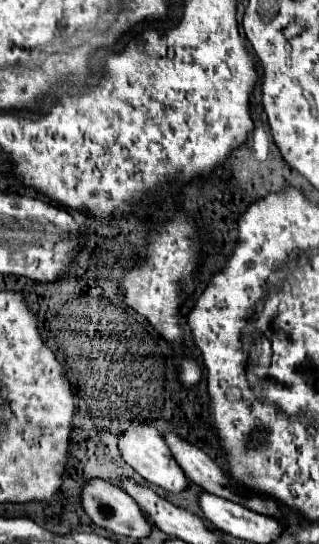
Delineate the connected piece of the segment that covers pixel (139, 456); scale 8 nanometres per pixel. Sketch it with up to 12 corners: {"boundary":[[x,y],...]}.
{"boundary":[[146,421],[118,435],[124,461],[172,493],[188,479]]}

